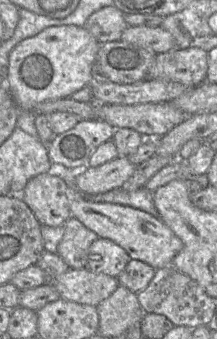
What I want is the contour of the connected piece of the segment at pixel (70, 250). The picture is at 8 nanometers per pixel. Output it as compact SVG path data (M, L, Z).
M73 216L63 226L64 235L58 245L57 254L69 268L85 268L88 249L98 236Z

